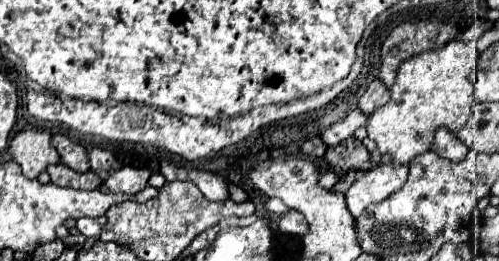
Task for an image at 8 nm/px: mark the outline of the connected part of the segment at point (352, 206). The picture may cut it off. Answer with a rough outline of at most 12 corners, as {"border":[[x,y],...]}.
{"border":[[379,163],[345,193],[347,209],[387,199],[409,175],[409,165]]}

